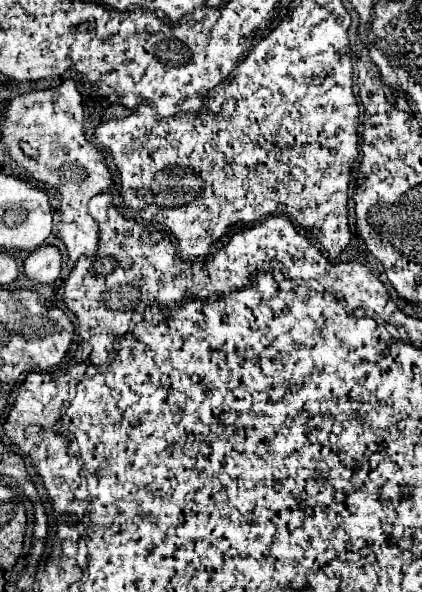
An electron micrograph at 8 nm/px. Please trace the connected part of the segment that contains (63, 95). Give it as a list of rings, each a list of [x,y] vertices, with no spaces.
[[[66,80],[52,90],[24,94],[24,160],[20,160],[20,164],[32,172],[35,180],[54,185],[62,194],[62,218],[58,230],[68,248],[70,264],[82,254],[96,254],[100,228],[88,214],[88,202],[112,184],[114,174],[108,168],[102,150],[90,144],[84,134],[82,96],[76,90],[74,80]]]

